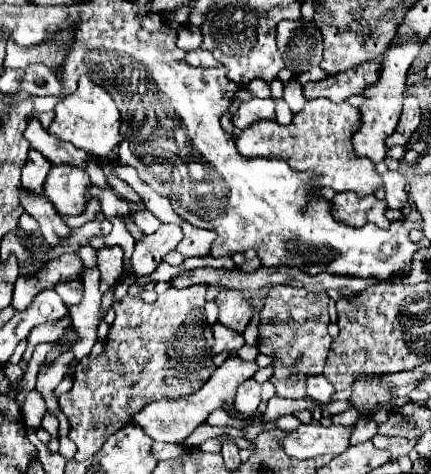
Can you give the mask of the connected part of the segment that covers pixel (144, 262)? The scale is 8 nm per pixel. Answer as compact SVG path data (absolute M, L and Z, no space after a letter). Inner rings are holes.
M161 224L161 228L155 234L145 236L135 244L131 258L133 272L137 276L153 274L163 256L175 250L181 240L183 240L183 230L179 224Z

